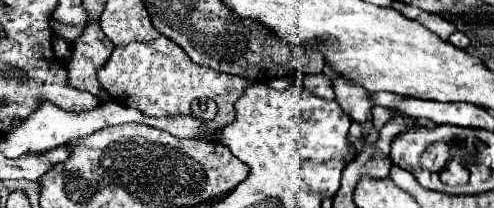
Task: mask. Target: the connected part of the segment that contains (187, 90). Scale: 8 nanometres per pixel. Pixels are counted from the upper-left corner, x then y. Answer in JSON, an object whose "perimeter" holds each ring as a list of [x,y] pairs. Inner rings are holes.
{"perimeter":[[[163,35],[147,43],[135,41],[131,45],[115,47],[109,61],[97,71],[97,81],[109,93],[111,101],[133,107],[145,117],[195,117],[191,111],[191,101],[213,99],[217,103],[215,119],[201,119],[201,127],[213,133],[235,121],[235,103],[245,93],[245,89],[255,83],[237,75],[225,75],[195,65],[179,45]]]}

